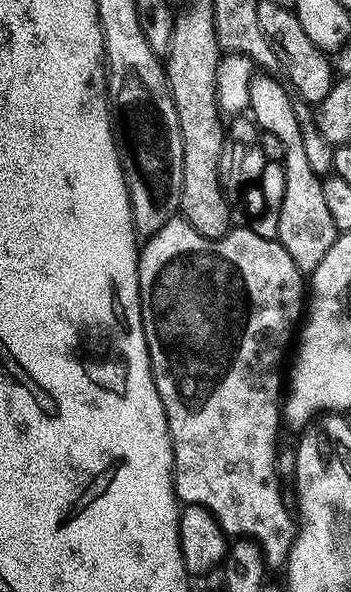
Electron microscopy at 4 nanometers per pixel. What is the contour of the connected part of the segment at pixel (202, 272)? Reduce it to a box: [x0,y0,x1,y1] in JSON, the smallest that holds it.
[139,218,305,569]

